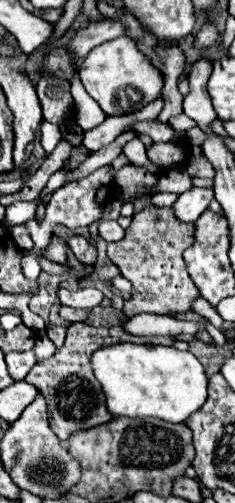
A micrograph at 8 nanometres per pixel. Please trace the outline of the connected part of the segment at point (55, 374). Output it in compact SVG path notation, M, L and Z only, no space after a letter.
M72 323L68 327L68 335L66 335L64 345L60 349L56 349L56 353L52 357L34 365L34 369L31 369L26 376L25 381L31 385L36 385L36 388L41 392L44 390L44 395L50 395L50 427L64 445L68 443L68 437L72 433L108 423L112 419L112 415L106 409L106 401L104 401L104 393L100 389L100 383L96 381L96 377L92 373L90 357L92 357L94 349L100 349L104 345L114 345L120 341L172 346L176 337L134 336L124 333L122 327L92 327L88 323Z

